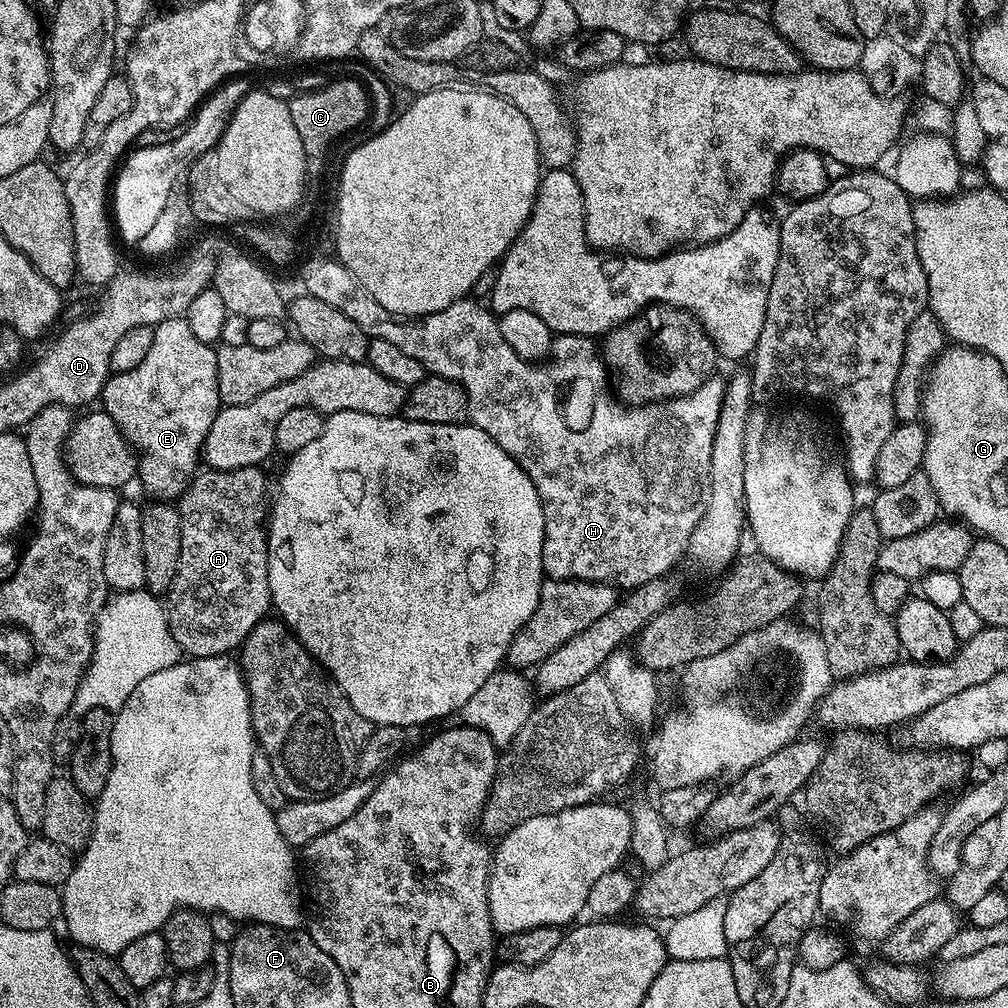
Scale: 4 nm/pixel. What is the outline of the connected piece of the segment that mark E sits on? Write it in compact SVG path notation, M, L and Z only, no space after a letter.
M171 316L169 320L164 320L162 323L155 325L154 343L151 344L146 358L139 366L134 366L134 370L130 370L129 372L112 372L109 375L108 381L104 383L104 388L100 392L99 403L102 405L103 412L110 414L110 418L114 418L114 422L134 445L138 453L138 480L139 483L144 483L145 490L152 495L149 497L156 502L175 501L177 498L183 496L189 484L192 483L194 477L197 475L198 469L202 464L204 443L214 426L214 418L218 415L222 407L220 395L218 394L218 358L216 357L216 348L199 340L194 334L194 330L190 330L188 321L184 316Z

